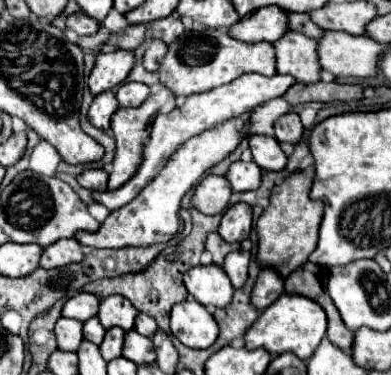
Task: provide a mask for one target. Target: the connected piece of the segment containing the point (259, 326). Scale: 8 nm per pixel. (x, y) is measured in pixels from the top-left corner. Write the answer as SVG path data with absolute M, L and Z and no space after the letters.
M283 293L275 303L271 303L257 321L245 333L245 349L263 347L271 357L281 353L295 353L299 359L309 359L327 331L327 317L321 305L303 295L287 295Z

